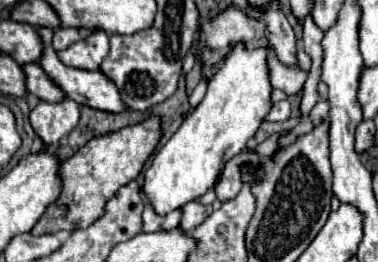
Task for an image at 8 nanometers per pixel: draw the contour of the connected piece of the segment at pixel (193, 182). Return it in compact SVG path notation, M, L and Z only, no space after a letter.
M238 43L208 81L206 97L154 155L150 169L144 173L142 191L158 215L166 215L214 187L226 161L240 153L248 139L256 135L260 123L272 109L270 95L274 87L268 75L268 53L270 47L248 49L246 43Z

